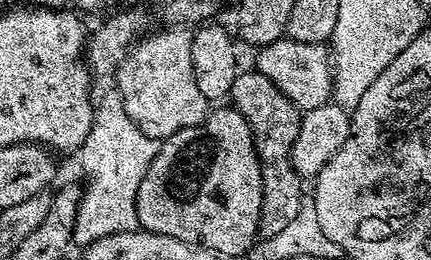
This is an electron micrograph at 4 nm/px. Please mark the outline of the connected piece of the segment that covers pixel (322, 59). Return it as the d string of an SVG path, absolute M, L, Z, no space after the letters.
M285 36L277 38L272 44L261 47L257 51L258 63L256 69L259 74L268 76L288 100L305 112L312 108L320 108L331 101L334 92L334 72L332 58L325 45L304 44L300 40L292 40Z

